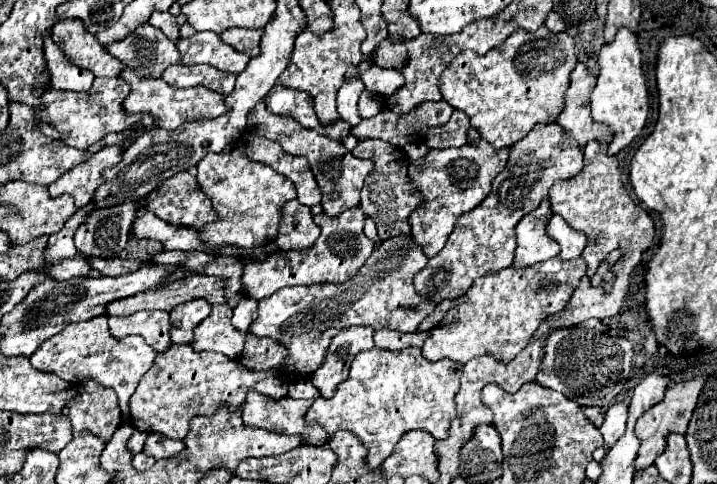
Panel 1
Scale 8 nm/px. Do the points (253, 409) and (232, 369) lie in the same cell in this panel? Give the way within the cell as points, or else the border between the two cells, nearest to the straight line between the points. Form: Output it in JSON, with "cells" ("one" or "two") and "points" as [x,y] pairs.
{"cells":"two","points":[[241,409],[250,390],[256,390],[257,393],[265,394],[265,397],[270,397],[274,400],[287,396]]}

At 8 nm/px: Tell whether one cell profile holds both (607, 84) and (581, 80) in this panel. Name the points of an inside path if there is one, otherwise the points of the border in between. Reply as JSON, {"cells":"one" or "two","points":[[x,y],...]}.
{"cells":"two","points":[[596,76],[597,84],[590,96],[591,115],[596,122],[605,124],[609,131],[614,133],[614,139],[608,145]]}

